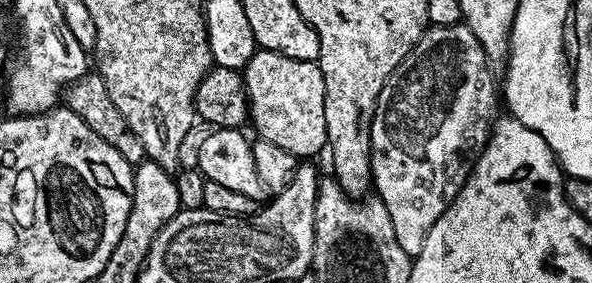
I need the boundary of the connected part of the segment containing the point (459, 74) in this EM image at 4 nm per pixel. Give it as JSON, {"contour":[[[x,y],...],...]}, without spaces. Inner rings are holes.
{"contour":[[[460,21],[444,27],[431,25],[423,32],[423,36],[417,41],[415,48],[407,54],[405,61],[401,61],[401,65],[397,65],[397,69],[389,77],[389,81],[385,81],[385,85],[381,89],[371,126],[371,177],[377,197],[385,205],[385,209],[389,209],[389,217],[395,226],[397,241],[401,241],[401,249],[405,249],[407,255],[414,257],[421,253],[421,245],[425,245],[425,237],[429,233],[429,229],[433,229],[437,217],[441,217],[441,213],[445,213],[447,206],[455,200],[455,194],[459,192],[460,187],[465,185],[465,181],[471,175],[471,168],[475,160],[487,146],[487,139],[491,136],[491,129],[495,125],[497,112],[500,110],[498,107],[501,107],[497,79],[495,83],[491,71],[493,71],[493,67],[487,62],[487,54],[481,41],[477,41],[477,37],[468,29],[466,23]]]}

